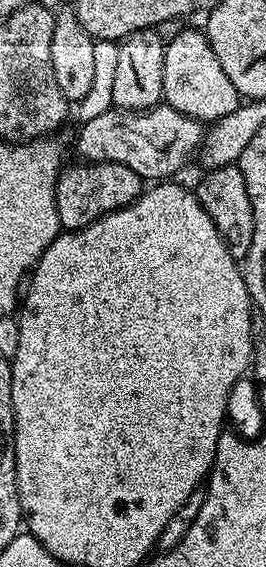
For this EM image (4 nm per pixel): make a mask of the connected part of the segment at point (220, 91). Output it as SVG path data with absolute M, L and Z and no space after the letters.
M200 28L181 29L173 38L168 38L163 59L163 101L175 111L202 123L215 123L223 119L223 115L231 115L231 111L243 103L235 83L227 79L219 59L215 59L215 51L211 51L211 43Z

